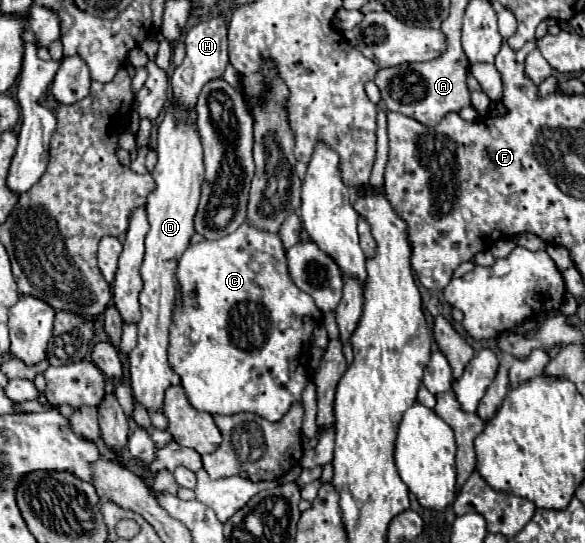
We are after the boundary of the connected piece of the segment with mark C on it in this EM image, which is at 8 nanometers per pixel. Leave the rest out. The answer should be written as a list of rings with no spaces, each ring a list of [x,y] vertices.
[[[244,222],[236,232],[220,240],[190,244],[174,276],[180,296],[178,308],[172,312],[168,354],[190,404],[210,414],[252,412],[270,422],[282,420],[290,406],[300,402],[302,390],[310,380],[306,370],[310,336],[320,324],[322,312],[313,299],[292,282],[280,236]]]

